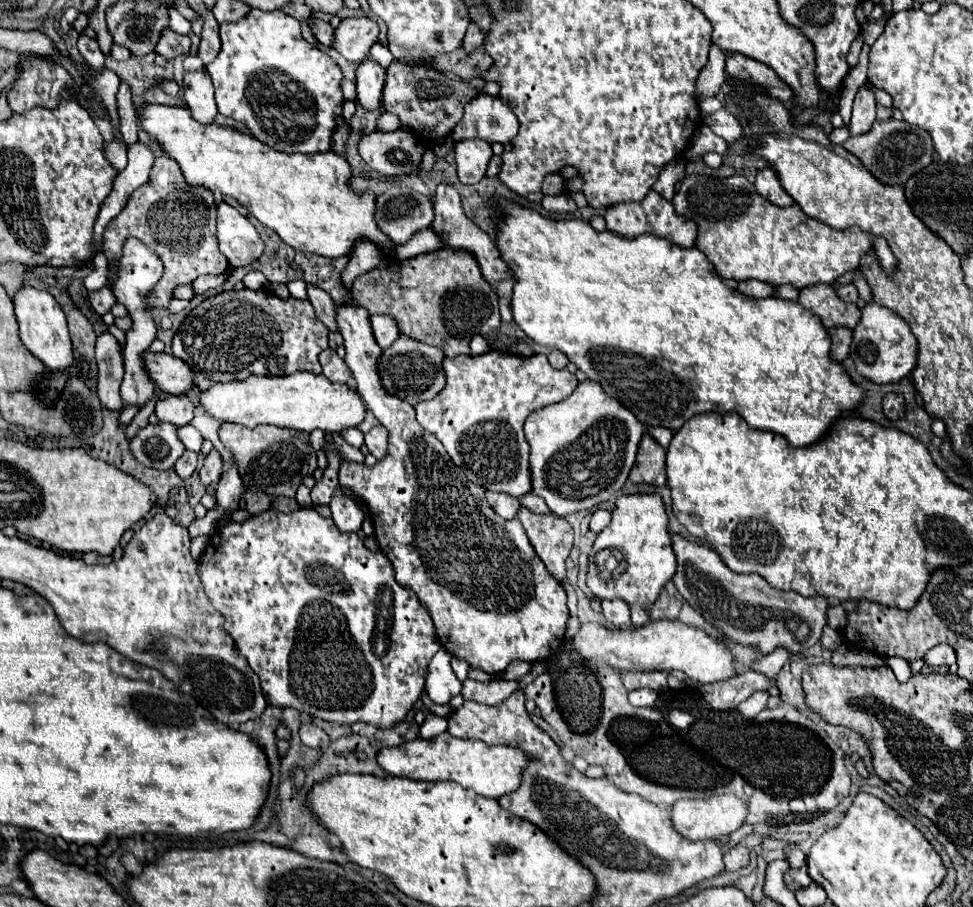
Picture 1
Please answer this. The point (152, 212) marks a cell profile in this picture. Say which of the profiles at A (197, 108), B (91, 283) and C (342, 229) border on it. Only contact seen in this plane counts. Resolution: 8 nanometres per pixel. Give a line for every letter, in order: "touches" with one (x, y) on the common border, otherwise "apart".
A: apart
B: touches (107, 268)
C: touches (184, 178)

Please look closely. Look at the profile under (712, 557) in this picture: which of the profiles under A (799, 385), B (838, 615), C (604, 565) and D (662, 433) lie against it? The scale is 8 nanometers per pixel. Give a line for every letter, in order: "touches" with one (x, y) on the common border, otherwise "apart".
A: apart
B: touches (826, 613)
C: touches (674, 555)
D: apart

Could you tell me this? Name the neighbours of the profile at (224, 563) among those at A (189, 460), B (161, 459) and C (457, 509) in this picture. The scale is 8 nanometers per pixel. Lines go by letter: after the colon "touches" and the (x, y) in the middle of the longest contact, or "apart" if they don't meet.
A: apart
B: apart
C: touches (415, 596)

